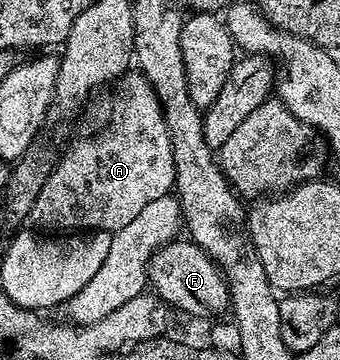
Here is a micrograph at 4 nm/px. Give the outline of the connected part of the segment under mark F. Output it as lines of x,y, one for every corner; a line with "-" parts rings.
177,238
162,245
148,263
148,283
165,304
192,316
223,317
230,308
228,282
218,265
191,239

